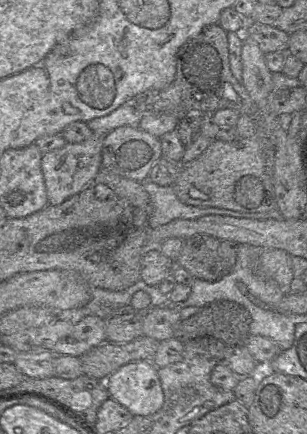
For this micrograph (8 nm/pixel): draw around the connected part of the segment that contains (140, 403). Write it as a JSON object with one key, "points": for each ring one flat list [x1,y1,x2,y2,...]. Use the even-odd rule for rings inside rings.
{"points":[[152,361,128,363,106,380,110,398,125,407,133,416,149,416,164,403,158,368]]}

